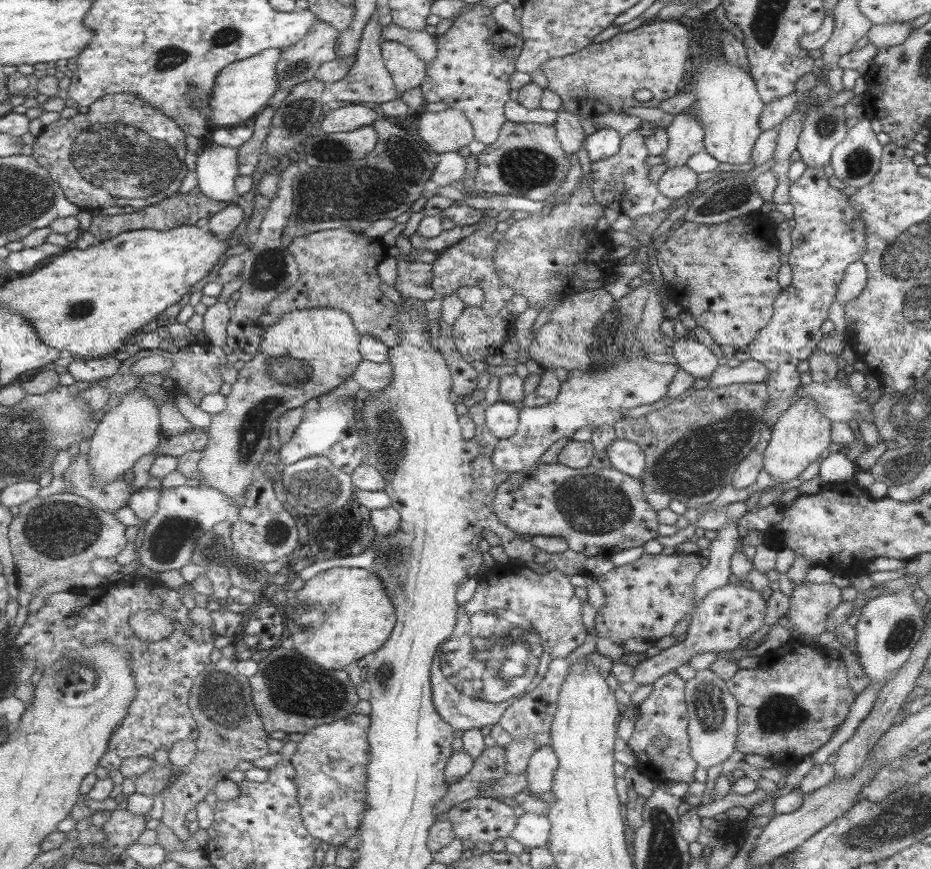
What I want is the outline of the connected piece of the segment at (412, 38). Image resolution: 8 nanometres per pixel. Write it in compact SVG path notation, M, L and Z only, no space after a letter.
M389 23L384 29L382 38L385 41L392 40L406 44L416 49L417 56L424 60L428 66L438 56L436 35L431 35L423 30L411 30L398 24Z

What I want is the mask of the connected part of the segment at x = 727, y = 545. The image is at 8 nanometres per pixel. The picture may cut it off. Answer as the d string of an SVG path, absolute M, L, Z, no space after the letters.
M727 523L717 531L717 536L711 542L708 558L709 564L697 577L694 593L696 594L696 608L702 600L716 588L725 586L729 580L730 560L737 550L737 539L740 538L737 524Z

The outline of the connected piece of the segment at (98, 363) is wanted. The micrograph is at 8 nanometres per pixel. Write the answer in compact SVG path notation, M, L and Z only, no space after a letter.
M113 355L87 361L73 360L67 370L75 380L94 384L100 380L121 375L121 362Z

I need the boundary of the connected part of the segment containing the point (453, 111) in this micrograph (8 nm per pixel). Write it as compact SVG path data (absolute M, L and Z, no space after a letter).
M449 107L438 112L425 111L417 118L420 141L434 153L456 152L476 140L472 122L457 108Z

